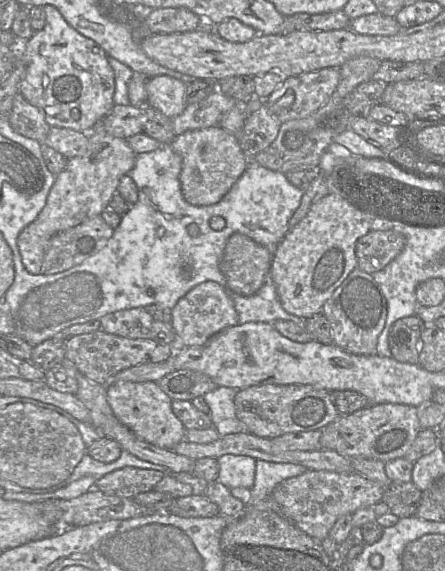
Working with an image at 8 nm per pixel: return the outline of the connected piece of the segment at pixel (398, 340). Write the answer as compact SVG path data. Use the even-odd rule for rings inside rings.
M416 315L396 320L388 335L391 356L399 362L418 364L421 334L426 328Z

